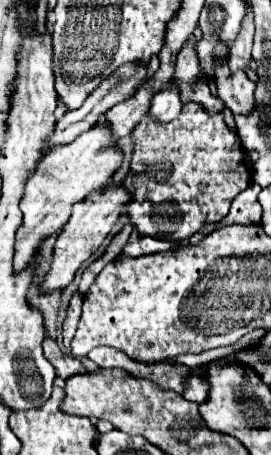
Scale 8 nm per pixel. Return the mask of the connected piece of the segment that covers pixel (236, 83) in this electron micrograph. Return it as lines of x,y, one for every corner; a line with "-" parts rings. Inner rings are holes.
226,59
216,61
214,79
218,87
218,97
226,103
232,113
248,113
254,103
254,83
244,71
230,73

